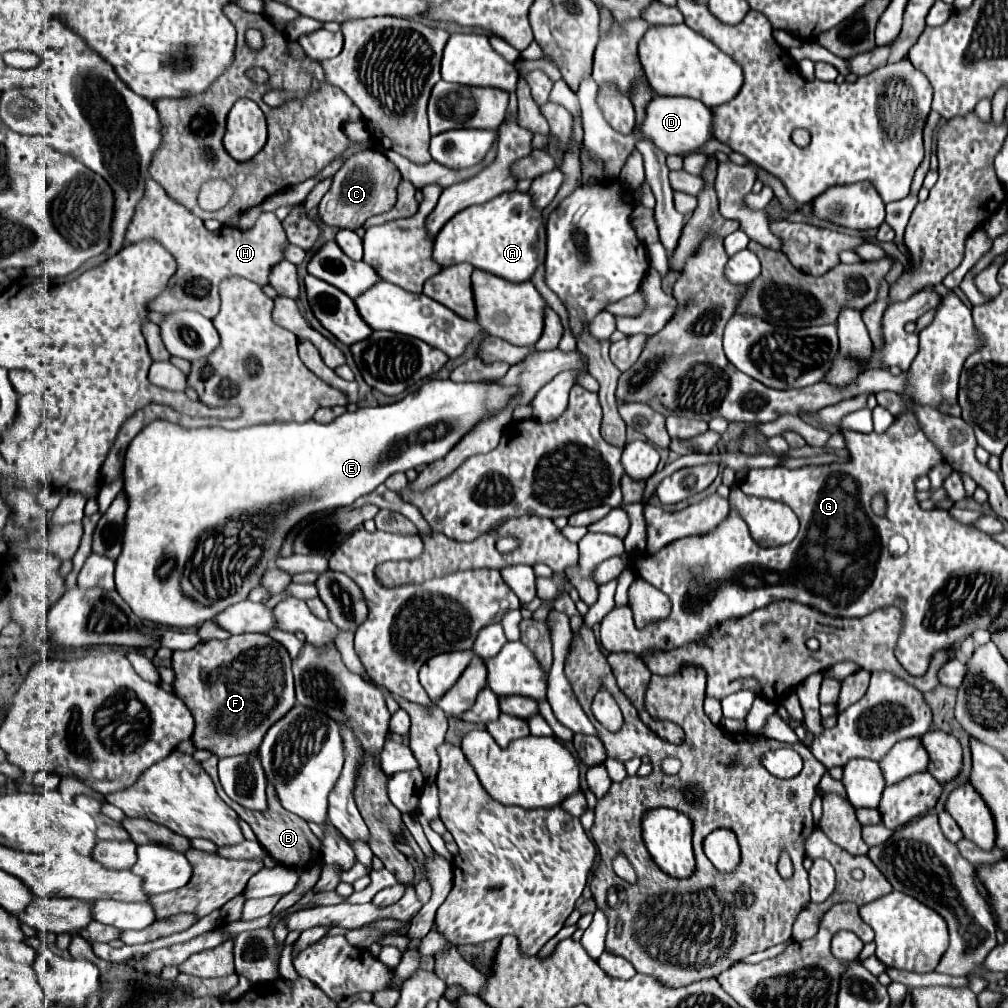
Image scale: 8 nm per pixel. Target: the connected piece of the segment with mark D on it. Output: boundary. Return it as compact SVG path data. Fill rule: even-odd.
M653 96L641 132L651 138L665 154L691 154L713 140L713 112L693 98Z

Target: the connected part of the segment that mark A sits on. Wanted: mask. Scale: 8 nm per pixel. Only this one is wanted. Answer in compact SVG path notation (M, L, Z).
M505 192L485 204L469 206L453 216L435 236L433 258L441 266L469 262L479 270L497 274L511 282L529 280L545 260L545 222L543 210L535 208L525 192Z

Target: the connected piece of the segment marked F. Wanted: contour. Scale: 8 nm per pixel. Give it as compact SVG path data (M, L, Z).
M239 634L239 636L231 636L227 640L201 640L195 648L191 650L177 650L173 652L173 670L175 670L175 694L187 704L187 708L191 710L193 718L195 718L195 732L193 732L193 742L197 748L207 748L211 752L215 752L219 758L223 756L235 756L235 754L251 754L257 752L265 732L281 718L285 716L285 712L289 712L289 708L295 706L295 690L293 690L293 674L291 674L291 658L289 652L285 650L285 646L281 646L277 640L273 640L267 634Z

